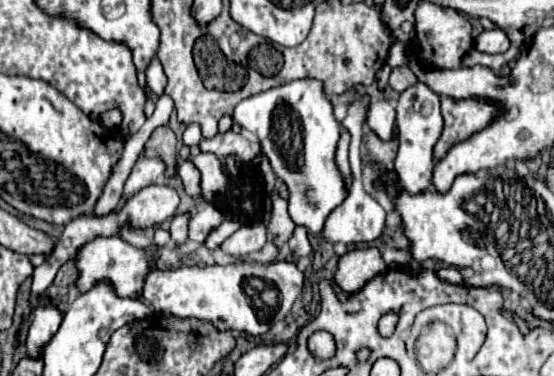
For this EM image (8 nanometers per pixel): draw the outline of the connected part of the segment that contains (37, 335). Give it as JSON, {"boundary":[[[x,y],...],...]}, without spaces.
{"boundary":[[[43,305],[33,311],[33,321],[27,335],[27,355],[31,355],[31,359],[41,357],[43,347],[57,333],[59,325],[61,325],[61,313],[55,307]]]}

